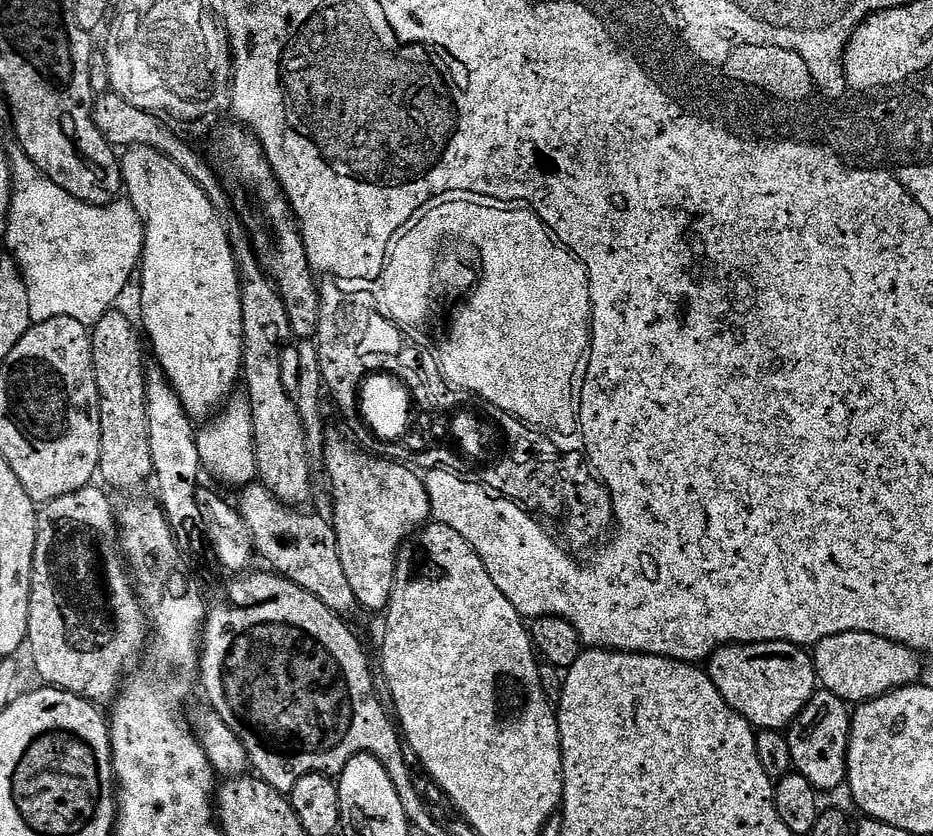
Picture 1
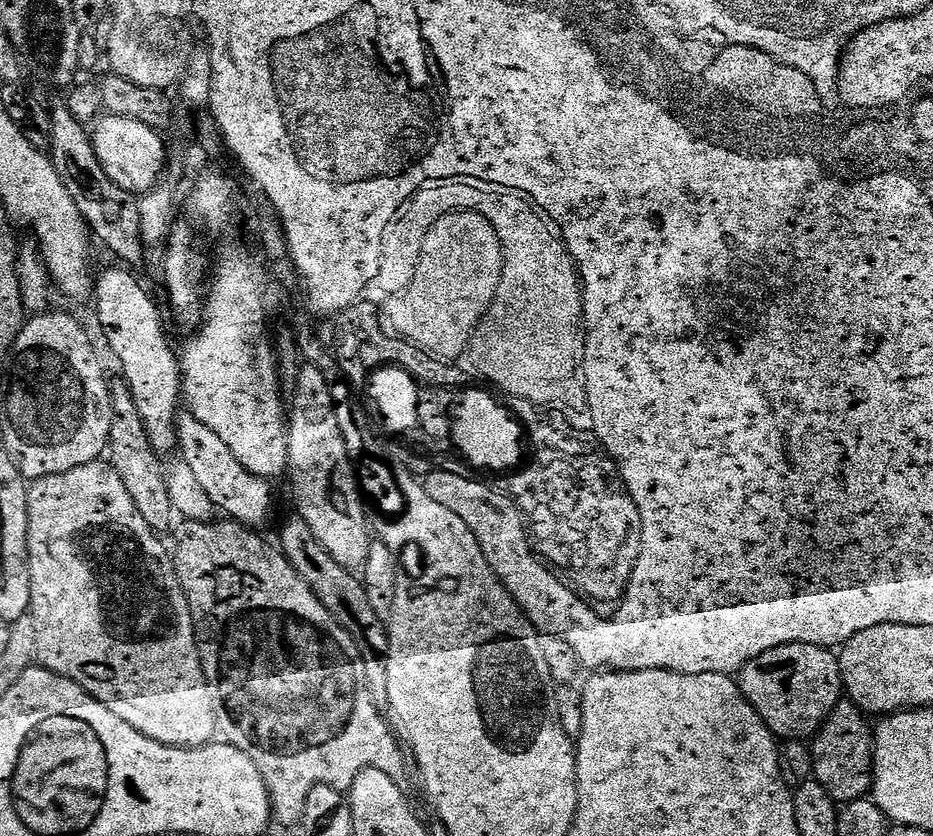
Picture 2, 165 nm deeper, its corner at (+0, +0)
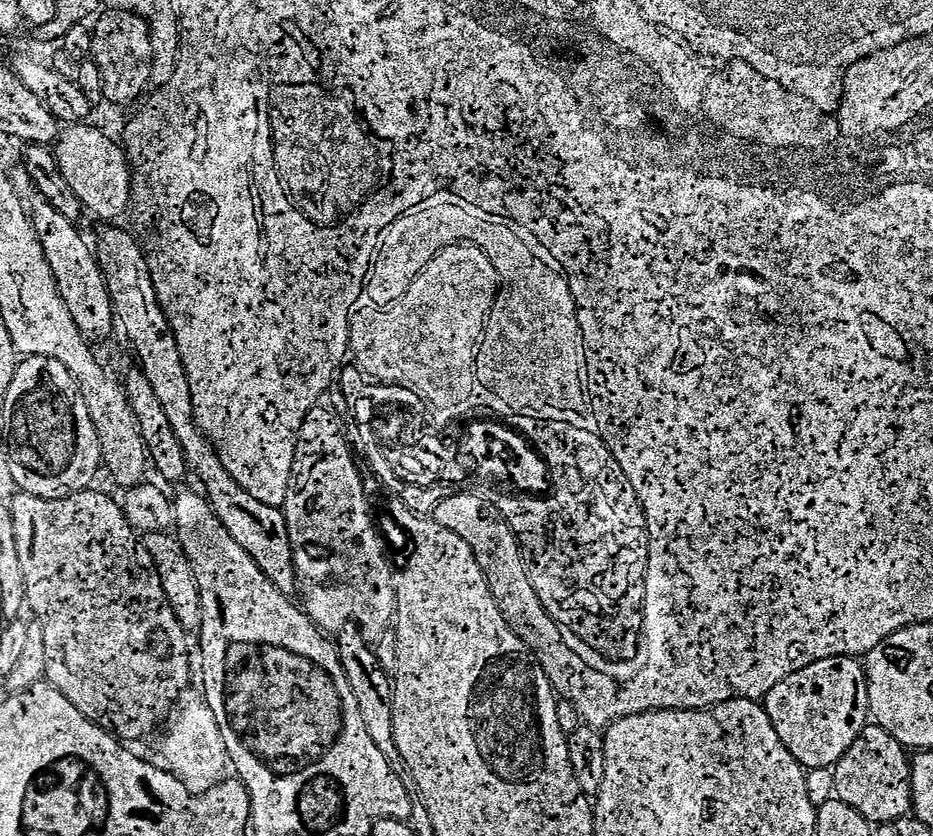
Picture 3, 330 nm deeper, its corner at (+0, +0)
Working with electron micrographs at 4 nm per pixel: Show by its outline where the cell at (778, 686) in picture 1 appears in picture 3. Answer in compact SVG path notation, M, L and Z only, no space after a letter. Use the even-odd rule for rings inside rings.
M853 657L816 660L806 665L780 680L762 703L774 730L778 730L778 738L782 738L782 746L806 770L831 769L839 764L870 723L867 673Z

